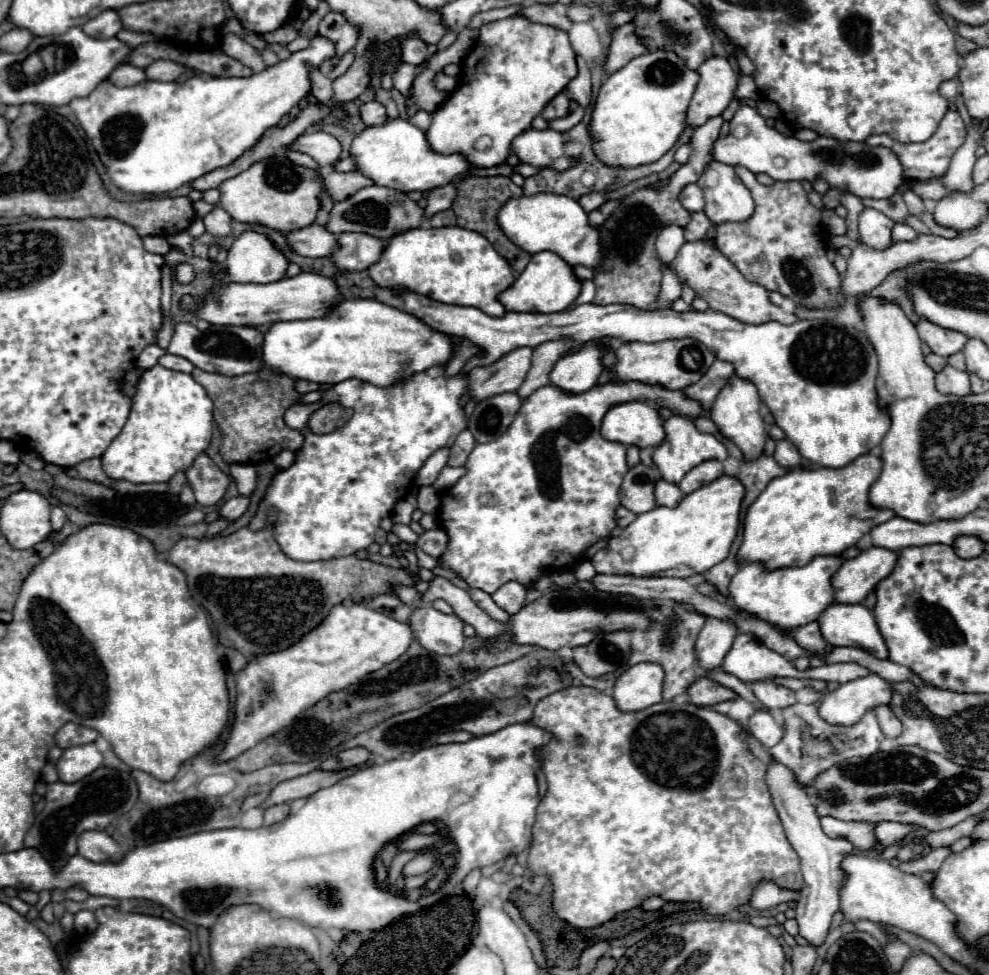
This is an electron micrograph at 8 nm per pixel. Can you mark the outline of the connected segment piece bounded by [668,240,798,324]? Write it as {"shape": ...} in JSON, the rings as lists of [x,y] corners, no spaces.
{"shape":[[[708,240],[684,244],[680,248],[676,260],[668,268],[672,268],[680,276],[682,282],[690,284],[690,288],[700,298],[704,298],[712,310],[722,312],[730,318],[736,318],[736,320],[746,322],[746,324],[764,324],[764,322],[772,322],[772,320],[780,322],[780,324],[794,324],[798,320],[794,314],[786,314],[778,306],[774,306],[768,300],[768,290],[758,286],[758,284],[750,284],[730,264],[730,260],[726,260],[716,248],[712,248],[712,244]]]}

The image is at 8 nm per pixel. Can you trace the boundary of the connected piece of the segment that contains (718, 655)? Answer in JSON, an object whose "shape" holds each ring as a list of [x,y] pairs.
{"shape":[[[706,618],[706,624],[700,630],[696,646],[694,646],[696,664],[704,672],[718,668],[722,664],[726,652],[730,650],[736,634],[738,634],[738,630],[734,628],[734,624],[724,622],[724,620]]]}

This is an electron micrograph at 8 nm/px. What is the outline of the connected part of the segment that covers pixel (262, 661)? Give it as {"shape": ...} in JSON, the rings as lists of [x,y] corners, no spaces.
{"shape":[[[342,602],[332,606],[326,618],[296,644],[278,652],[254,656],[236,674],[234,724],[216,760],[226,762],[254,748],[260,740],[288,726],[300,712],[312,708],[330,692],[346,690],[366,678],[366,674],[400,658],[412,640],[414,634],[408,624],[388,618],[364,604]]]}

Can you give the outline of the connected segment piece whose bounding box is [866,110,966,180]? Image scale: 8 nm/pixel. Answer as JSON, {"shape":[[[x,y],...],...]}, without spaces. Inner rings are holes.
{"shape":[[[948,110],[946,116],[942,118],[942,122],[938,124],[938,130],[926,140],[926,142],[920,142],[920,144],[902,144],[894,138],[890,138],[888,134],[880,134],[880,136],[870,136],[866,142],[870,146],[884,146],[884,148],[890,148],[896,158],[900,160],[902,164],[902,174],[906,180],[926,180],[926,178],[938,178],[938,176],[944,176],[946,170],[948,170],[948,162],[952,160],[956,148],[960,148],[966,140],[966,124],[962,122],[960,114],[956,110]]]}

